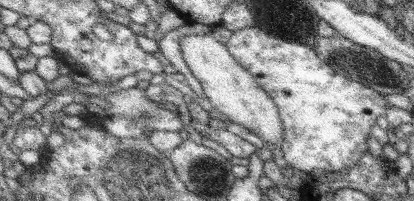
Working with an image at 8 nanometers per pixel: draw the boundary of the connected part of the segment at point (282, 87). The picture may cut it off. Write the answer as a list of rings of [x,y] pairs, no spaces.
[[[256,25],[235,32],[225,41],[225,47],[233,59],[255,77],[257,85],[269,94],[276,105],[284,128],[284,141],[280,148],[291,168],[307,174],[337,173],[355,166],[367,152],[371,128],[376,125],[378,118],[386,115],[387,107],[390,107],[379,92],[339,75],[317,56],[313,48],[276,38]]]

